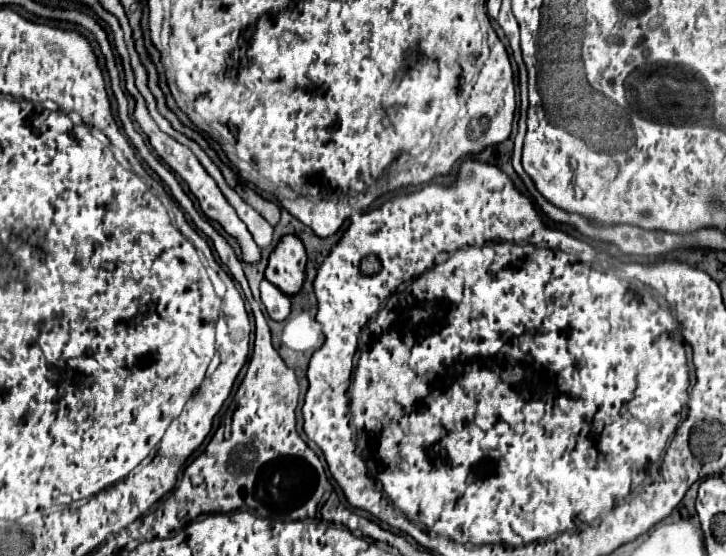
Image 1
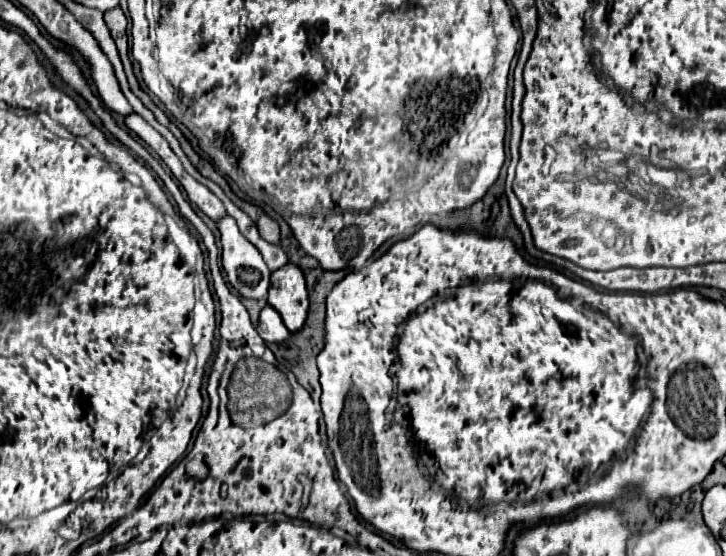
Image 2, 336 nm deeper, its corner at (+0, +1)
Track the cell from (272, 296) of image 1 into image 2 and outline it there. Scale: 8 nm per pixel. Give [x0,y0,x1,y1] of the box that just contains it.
[257,306,289,344]

